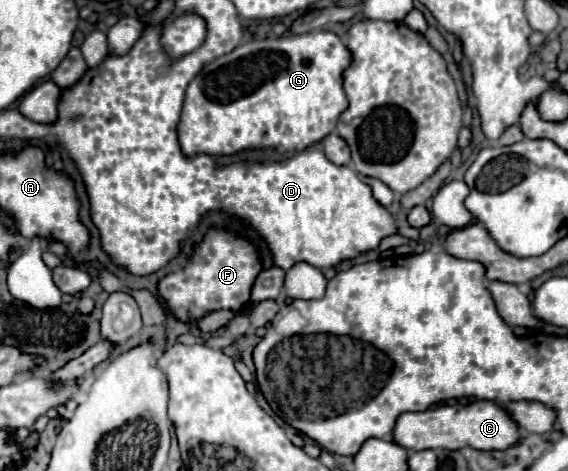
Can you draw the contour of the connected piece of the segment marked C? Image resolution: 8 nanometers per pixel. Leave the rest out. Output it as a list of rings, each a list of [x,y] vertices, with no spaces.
[[[472,401],[464,405],[442,405],[422,413],[402,413],[394,427],[394,441],[406,449],[462,449],[504,451],[520,441],[520,429],[512,415],[494,401]]]

